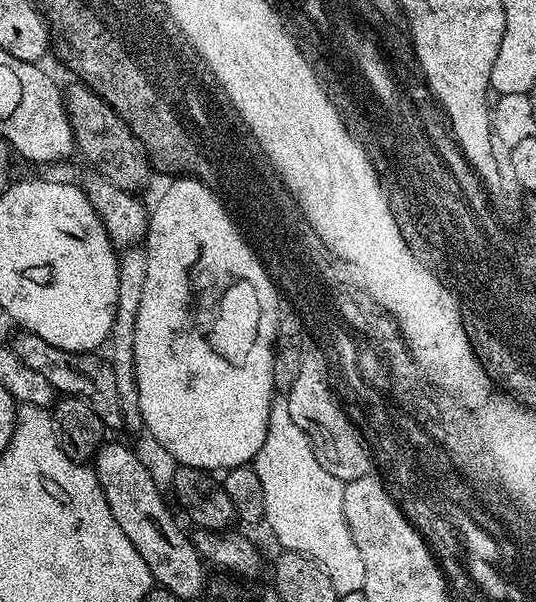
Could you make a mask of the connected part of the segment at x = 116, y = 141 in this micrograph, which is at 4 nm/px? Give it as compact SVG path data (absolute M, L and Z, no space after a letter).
M82 83L66 88L63 98L69 124L72 127L74 144L86 161L93 165L102 180L113 184L121 191L135 193L149 174L148 160L129 127L108 109L98 95Z

